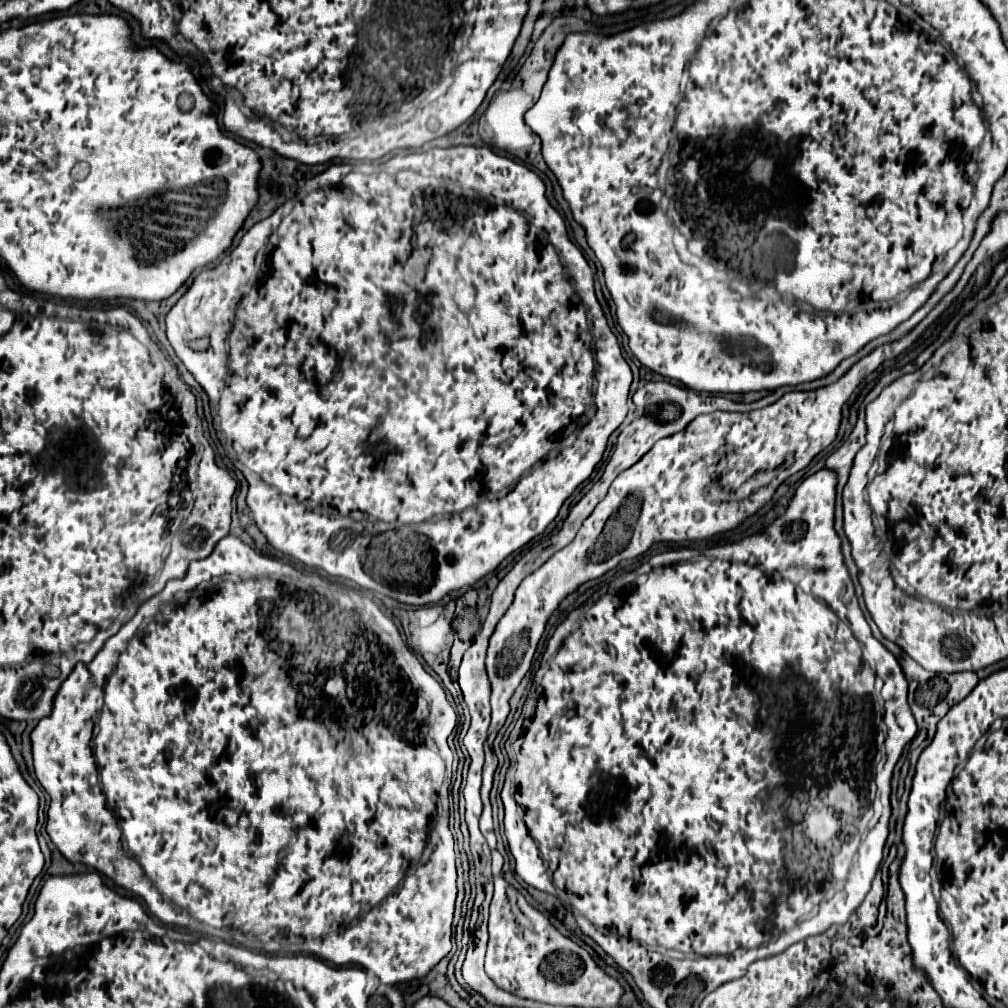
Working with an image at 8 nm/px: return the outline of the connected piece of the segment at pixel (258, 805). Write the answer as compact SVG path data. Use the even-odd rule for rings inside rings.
M230 535L220 540L220 543L214 547L214 553L208 559L194 561L190 565L190 571L186 573L184 579L172 581L160 595L152 597L144 602L144 605L138 609L134 617L114 635L106 641L104 649L94 657L90 665L76 665L70 677L64 681L60 687L60 693L56 695L52 715L48 719L42 719L36 729L32 731L32 753L34 753L34 771L40 781L40 785L46 789L50 795L50 807L47 811L46 833L50 835L51 842L58 847L58 851L70 861L70 863L82 863L92 869L96 869L100 875L112 879L118 887L124 887L126 891L132 891L134 895L140 895L148 909L166 925L180 925L196 933L206 933L224 941L234 941L256 951L266 951L266 953L306 953L306 955L316 955L324 961L330 961L334 965L362 965L364 969L372 971L380 981L394 985L410 979L420 979L424 977L442 957L450 953L452 947L452 915L454 915L454 899L456 899L456 855L454 855L454 839L452 835L438 833L438 821L449 822L449 789L452 777L452 763L454 754L448 745L448 737L452 734L458 725L458 715L455 707L448 703L445 688L436 681L429 673L426 672L423 665L418 661L418 667L414 665L414 655L406 647L404 639L394 621L380 611L376 605L376 596L381 596L378 591L362 589L350 579L342 577L332 577L322 569L306 567L302 561L294 559L292 555L288 556L288 561L277 559L271 555L264 554L256 549L242 543L240 539L235 539ZM266 600L266 615L262 615L262 601ZM270 643L278 645L278 653L270 647ZM108 665L114 665L114 675L108 679ZM294 669L302 669L302 689L294 687L292 683L292 673ZM96 723L100 725L100 733L94 735Z

